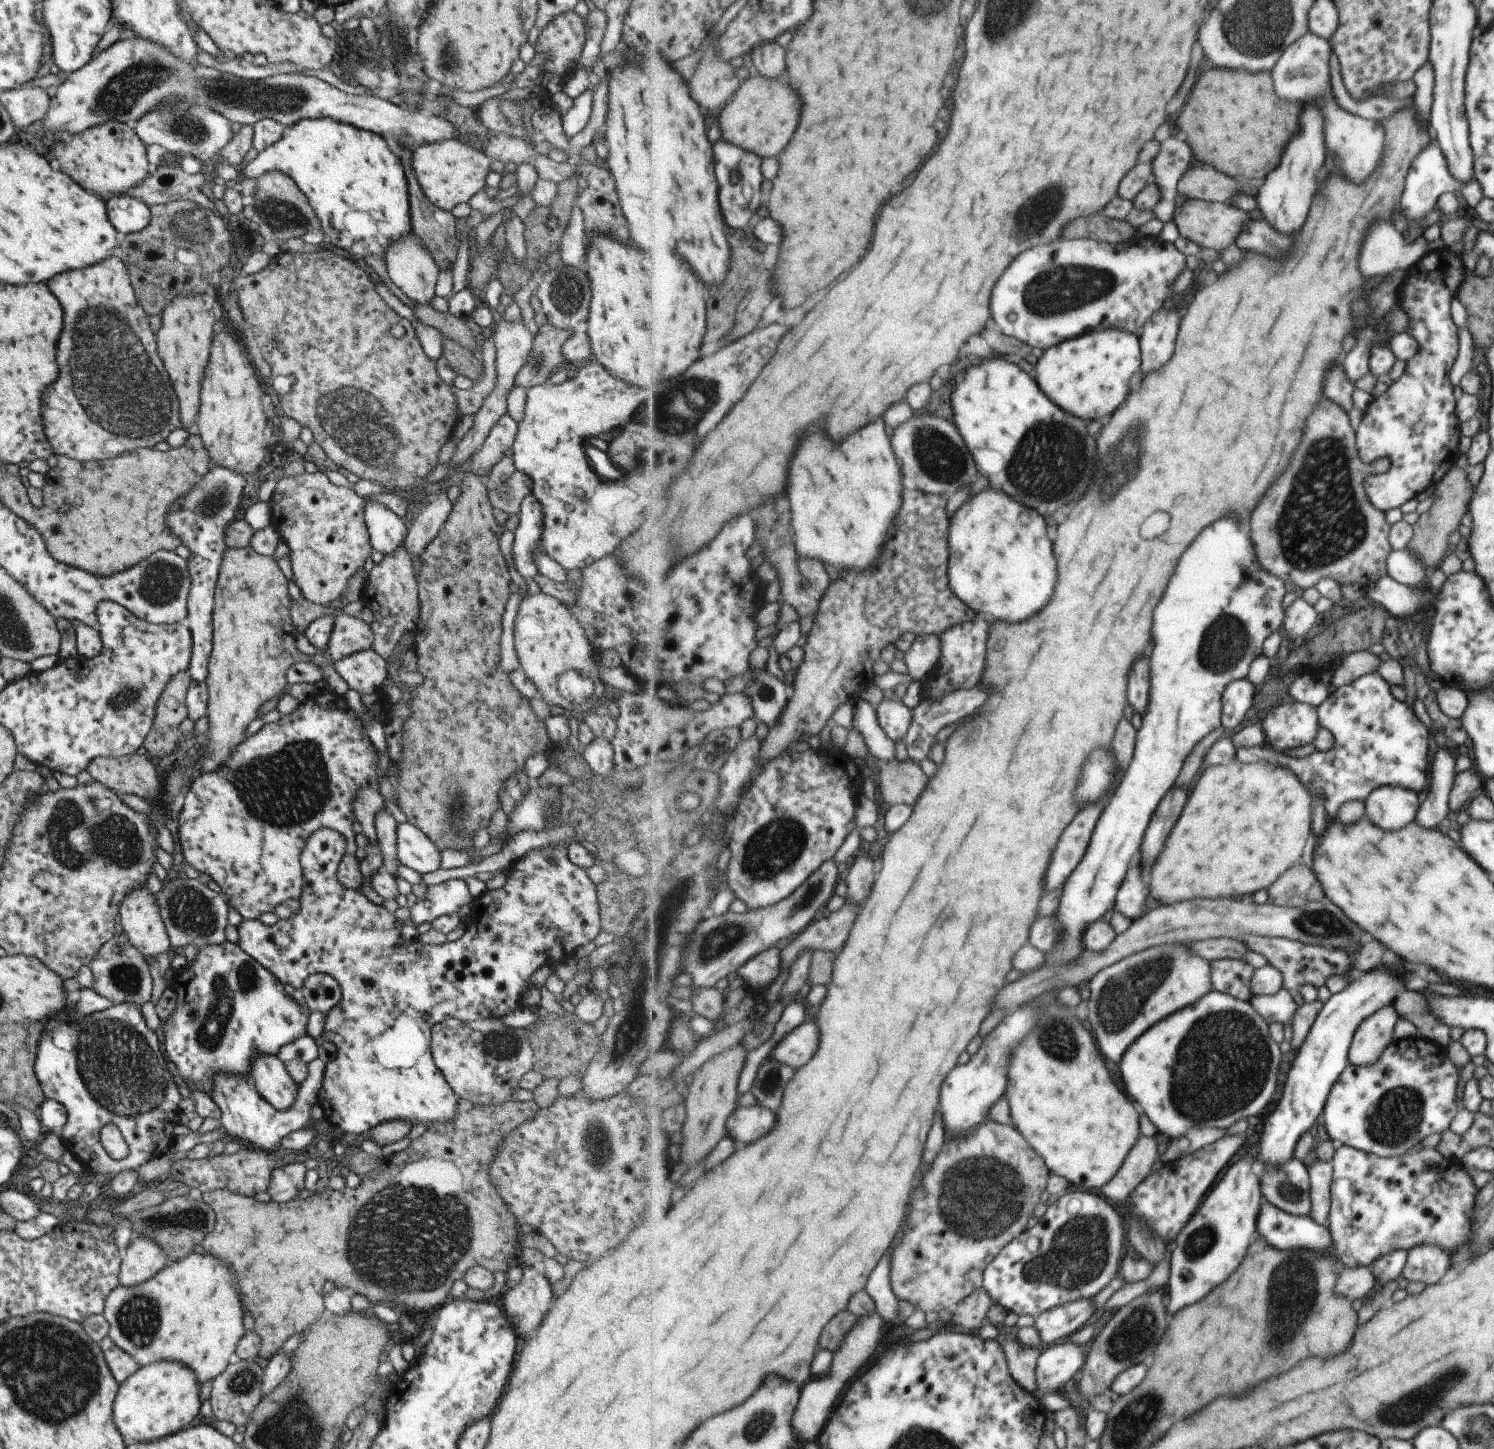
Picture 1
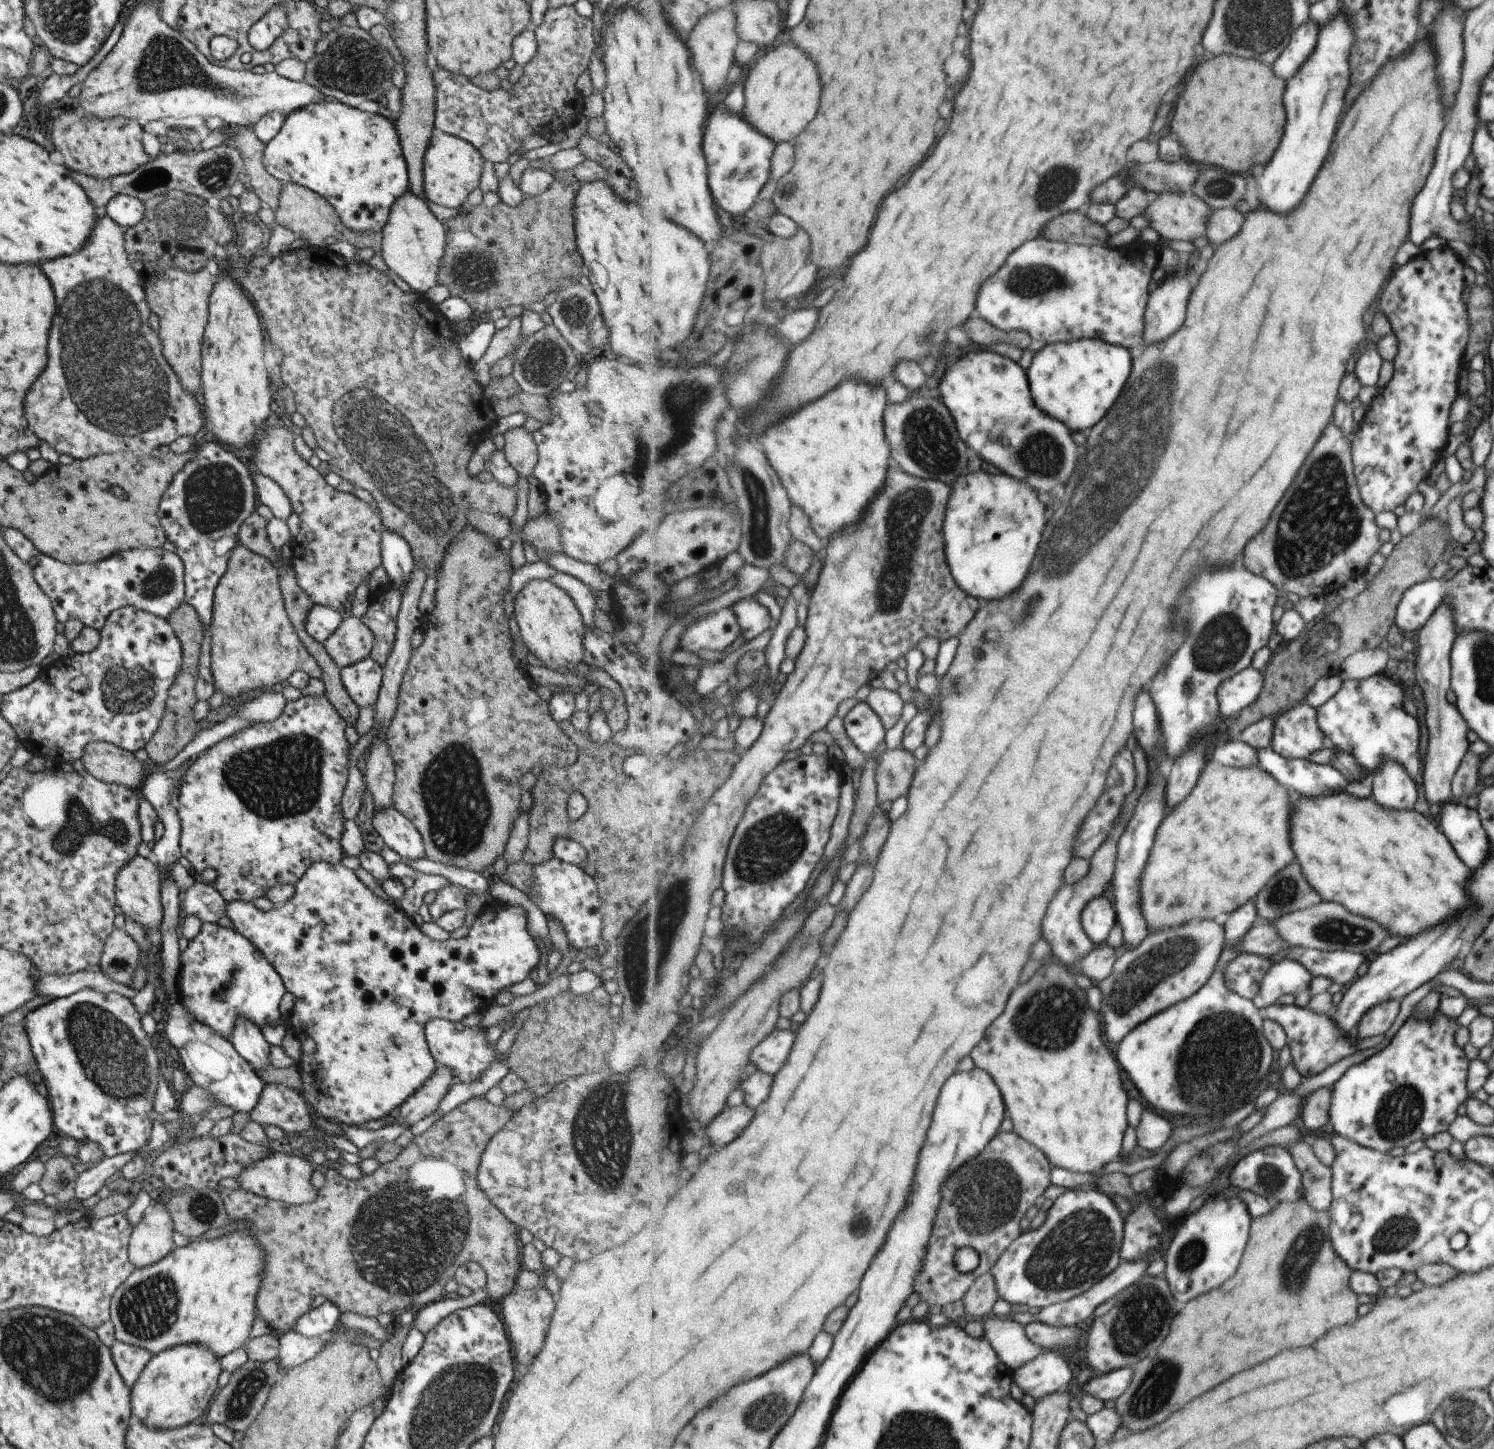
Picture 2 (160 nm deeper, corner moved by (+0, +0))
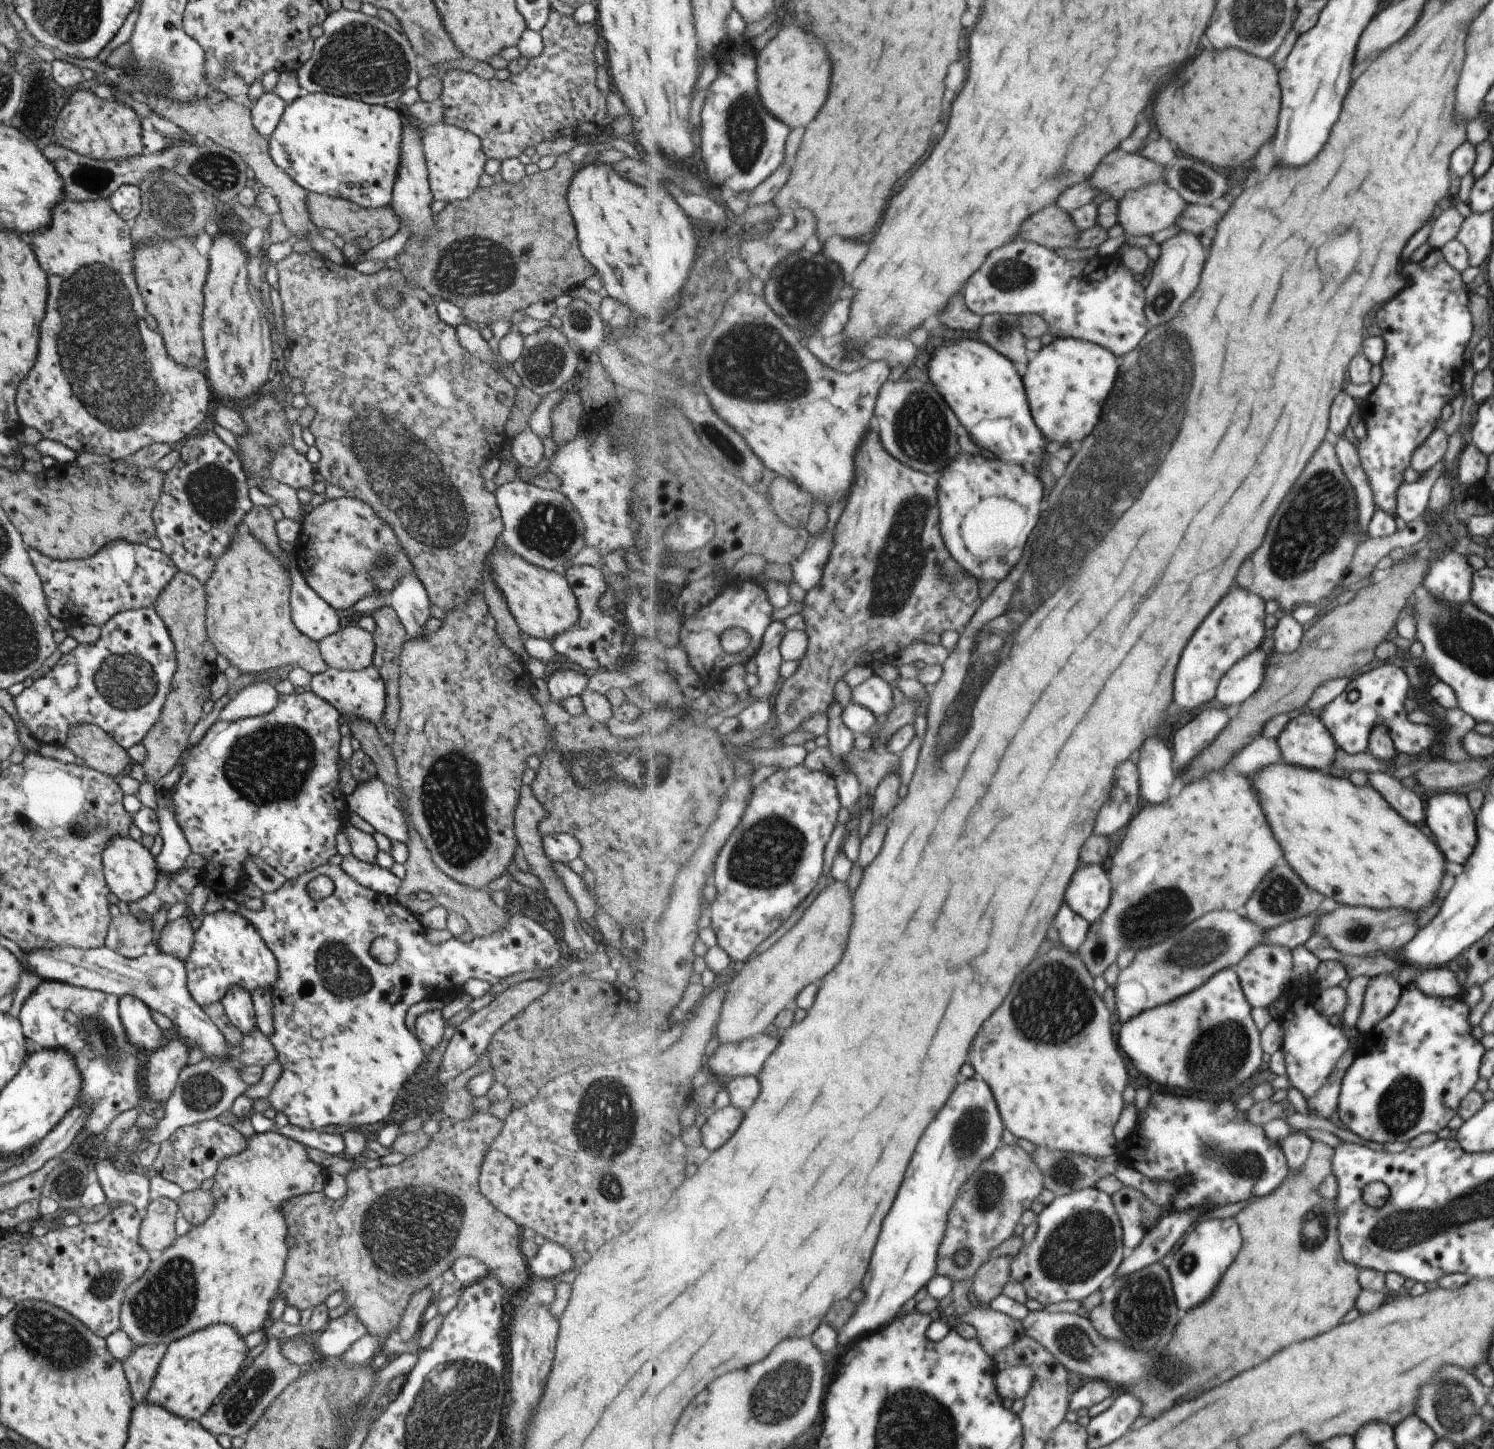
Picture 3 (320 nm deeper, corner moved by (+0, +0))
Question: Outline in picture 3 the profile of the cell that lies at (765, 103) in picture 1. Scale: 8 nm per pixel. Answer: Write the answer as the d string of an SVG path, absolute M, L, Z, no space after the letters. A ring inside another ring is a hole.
M795 24L782 28L758 56L758 89L763 104L792 129L809 126L825 106L831 86L831 58L825 44Z

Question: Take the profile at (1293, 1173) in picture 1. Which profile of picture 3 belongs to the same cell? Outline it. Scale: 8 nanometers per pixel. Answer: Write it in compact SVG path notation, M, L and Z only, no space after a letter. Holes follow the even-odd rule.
M1155 1092L1149 1107L1142 1114L1142 1121L1134 1128L1133 1136L1119 1146L1116 1154L1121 1161L1139 1169L1147 1179L1186 1182L1168 1212L1184 1213L1189 1209L1201 1211L1202 1208L1207 1210L1207 1206L1225 1206L1269 1196L1290 1174L1287 1155L1279 1143L1274 1143L1267 1136L1264 1126L1255 1124L1247 1111L1238 1110L1235 1103L1230 1099L1215 1101L1205 1097L1205 1100L1199 1100L1191 1096Z

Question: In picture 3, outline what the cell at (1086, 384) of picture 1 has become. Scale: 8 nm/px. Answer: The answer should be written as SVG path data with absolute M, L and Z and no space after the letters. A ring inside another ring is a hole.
M1071 337L1055 338L1036 354L1027 365L1027 372L1023 375L1025 378L1022 379L1027 382L1027 394L1031 396L1030 409L1035 414L1035 422L1039 422L1039 428L1043 434L1047 434L1049 442L1061 442L1061 446L1069 446L1073 442L1083 442L1095 430L1101 420L1103 404L1118 381L1121 362L1119 356L1104 346Z

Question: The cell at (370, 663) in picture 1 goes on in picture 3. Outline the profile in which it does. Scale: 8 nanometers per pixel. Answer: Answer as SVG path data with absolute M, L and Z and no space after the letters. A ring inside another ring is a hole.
M371 664L358 671L329 669L311 676L310 691L328 702L339 714L342 722L367 721L375 726L385 708L385 689L377 669Z

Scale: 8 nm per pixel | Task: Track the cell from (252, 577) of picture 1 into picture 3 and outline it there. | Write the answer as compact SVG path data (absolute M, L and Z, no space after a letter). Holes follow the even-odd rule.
M239 527L230 545L215 559L210 577L203 584L206 600L204 625L207 638L214 649L237 666L241 673L261 672L274 668L279 673L288 668L301 667L312 675L327 670L321 658L318 643L301 634L290 617L290 576L277 557L271 554L251 533Z

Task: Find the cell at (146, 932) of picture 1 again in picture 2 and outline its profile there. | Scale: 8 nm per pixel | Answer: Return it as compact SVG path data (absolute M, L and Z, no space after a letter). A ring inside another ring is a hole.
M137 855L118 870L114 882L114 899L117 906L121 908L122 914L137 922L143 930L149 929L154 936L157 936L162 917L160 874L152 858Z

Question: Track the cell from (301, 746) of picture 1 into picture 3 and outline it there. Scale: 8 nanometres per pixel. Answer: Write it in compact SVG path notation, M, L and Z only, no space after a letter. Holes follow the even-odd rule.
M303 691L299 694L289 693L286 695L282 695L279 693L276 705L268 713L256 717L245 717L231 722L215 720L215 722L210 727L206 728L206 731L202 734L202 737L194 745L191 745L188 749L185 749L184 746L184 751L182 751L182 753L180 754L180 773L177 782L172 786L172 791L170 794L172 811L178 829L183 833L183 836L185 837L185 840L187 841L191 852L201 854L203 856L211 856L212 859L209 862L208 866L206 866L202 870L207 871L211 874L210 881L216 891L222 891L226 894L228 890L235 890L236 879L241 876L241 874L243 874L243 870L240 866L248 856L262 858L264 860L264 863L272 866L282 877L285 877L286 880L293 880L294 878L297 878L300 874L303 874L305 871L310 871L314 868L317 868L318 866L325 865L327 863L327 859L336 853L336 846L334 841L335 835L337 834L337 831L341 830L341 828L347 823L348 816L350 814L350 811L348 810L348 804L346 803L346 795L344 795L343 792L341 792L341 790L339 789L338 781L339 754L337 753L337 747L339 744L339 739L341 737L339 735L339 725L341 724L341 722L342 721L340 718L340 714L328 702L325 702L318 696L315 696L315 694L313 694L311 691Z

